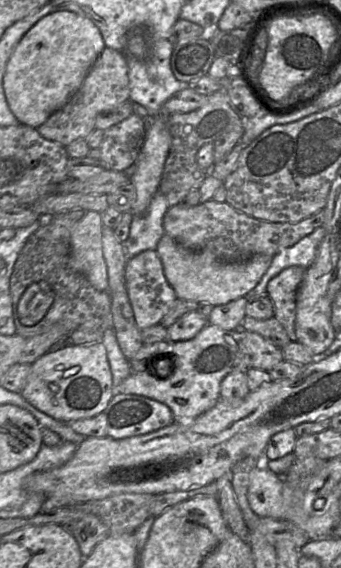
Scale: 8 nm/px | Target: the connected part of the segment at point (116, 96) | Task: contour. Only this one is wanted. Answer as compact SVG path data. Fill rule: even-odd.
M105 47L87 73L81 87L73 97L37 128L45 139L66 147L86 137L95 129L97 115L130 99L128 64L123 52Z

